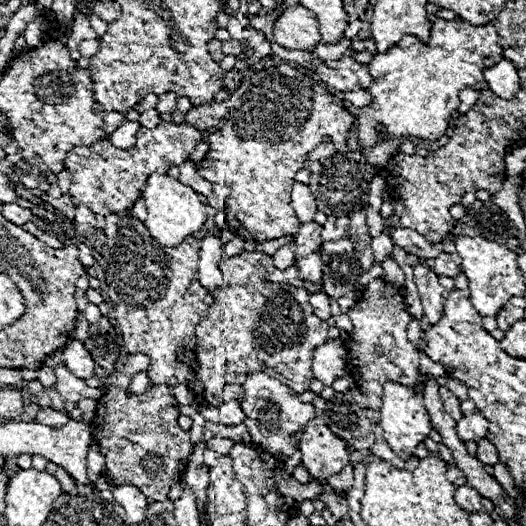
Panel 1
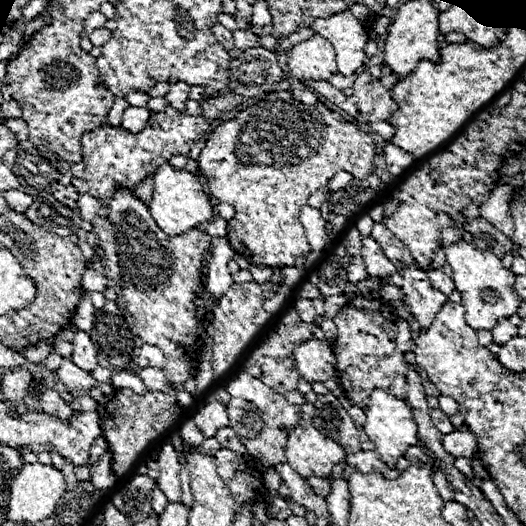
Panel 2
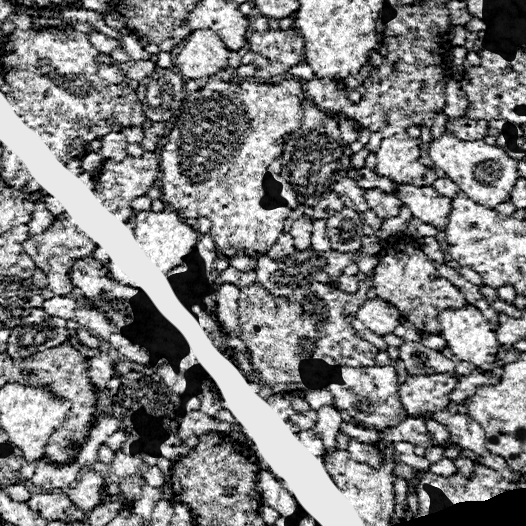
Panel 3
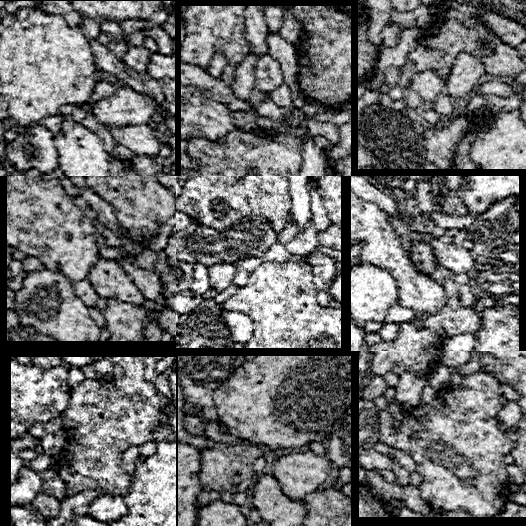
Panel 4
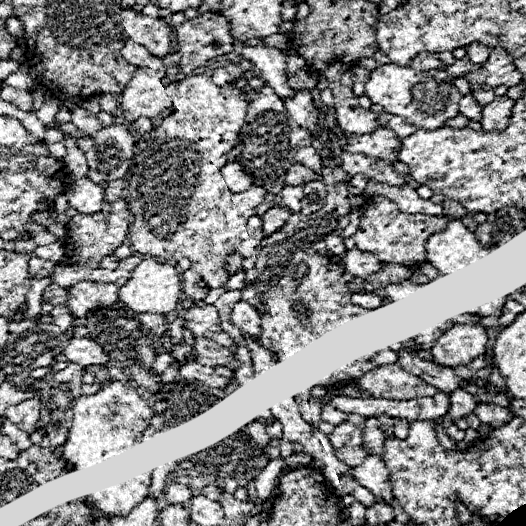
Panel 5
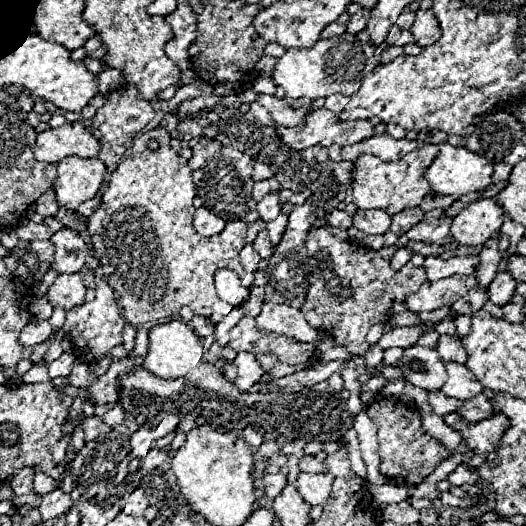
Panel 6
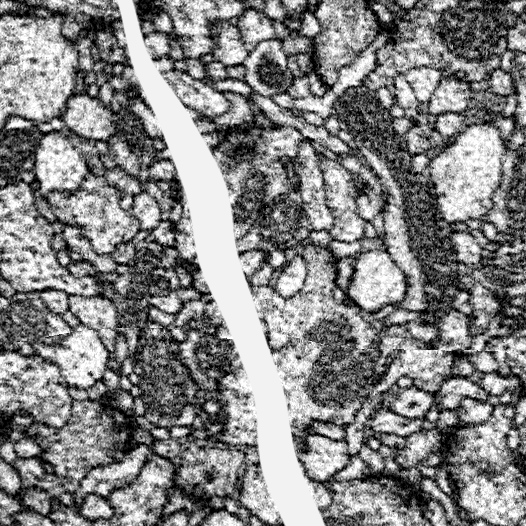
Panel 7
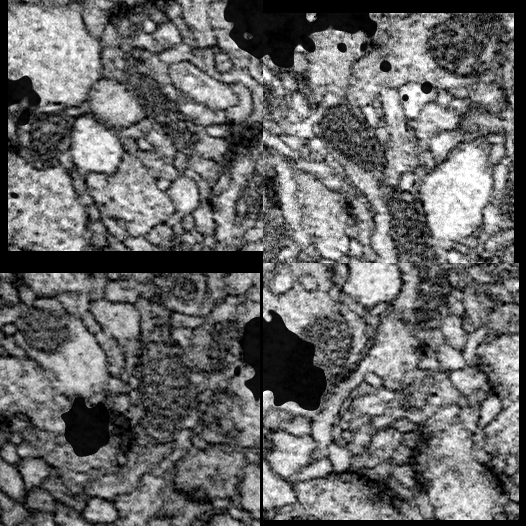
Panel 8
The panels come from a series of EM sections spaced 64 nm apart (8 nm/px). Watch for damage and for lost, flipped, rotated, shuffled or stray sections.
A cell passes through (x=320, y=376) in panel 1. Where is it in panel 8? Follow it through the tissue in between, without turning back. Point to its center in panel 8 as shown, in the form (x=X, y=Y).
(x=184, y=192)

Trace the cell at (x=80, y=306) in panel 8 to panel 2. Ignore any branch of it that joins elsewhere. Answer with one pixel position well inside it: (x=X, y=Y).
(x=443, y=282)

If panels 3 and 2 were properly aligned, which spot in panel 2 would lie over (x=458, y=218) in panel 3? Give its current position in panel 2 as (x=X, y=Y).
(x=440, y=319)

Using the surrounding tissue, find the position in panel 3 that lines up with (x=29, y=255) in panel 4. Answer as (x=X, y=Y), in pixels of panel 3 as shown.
(x=509, y=213)

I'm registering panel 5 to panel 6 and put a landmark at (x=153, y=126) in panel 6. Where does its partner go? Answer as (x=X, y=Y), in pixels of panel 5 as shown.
(x=229, y=60)

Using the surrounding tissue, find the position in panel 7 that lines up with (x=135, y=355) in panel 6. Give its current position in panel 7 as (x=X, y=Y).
(x=401, y=310)

